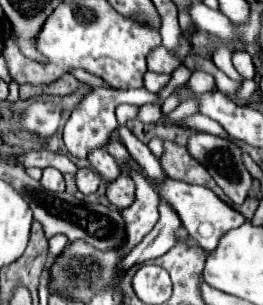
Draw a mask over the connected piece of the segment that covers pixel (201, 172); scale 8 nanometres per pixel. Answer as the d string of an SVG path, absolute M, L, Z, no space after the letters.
M164 142L164 150L166 150L164 152L164 160L160 160L160 164L162 164L162 168L164 168L168 178L180 180L180 182L188 182L188 184L206 186L206 188L214 190L214 194L220 200L230 204L228 198L224 198L220 186L208 174L208 170L200 162L192 160L192 156L188 156L188 150L184 146L178 146L174 142Z

